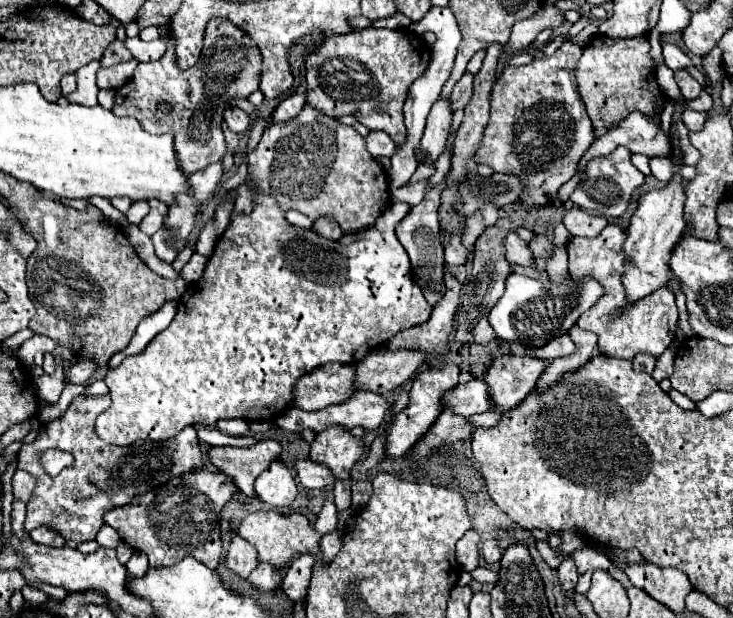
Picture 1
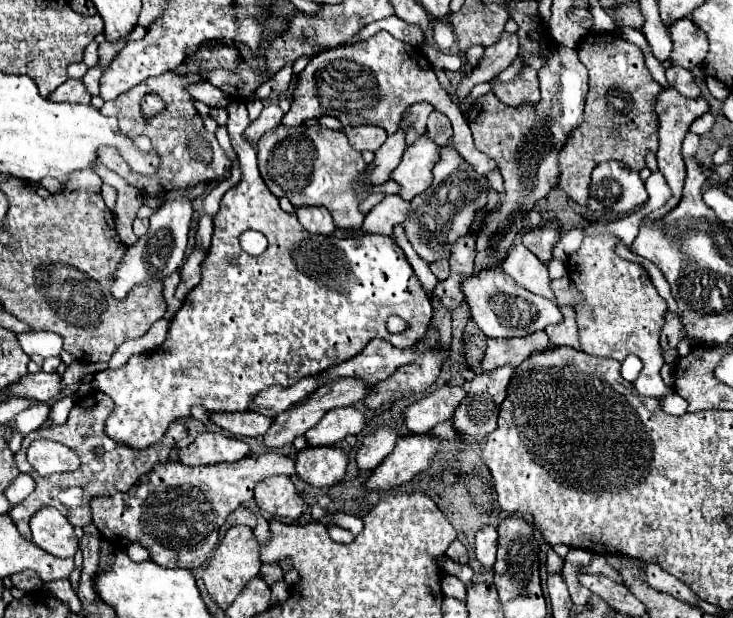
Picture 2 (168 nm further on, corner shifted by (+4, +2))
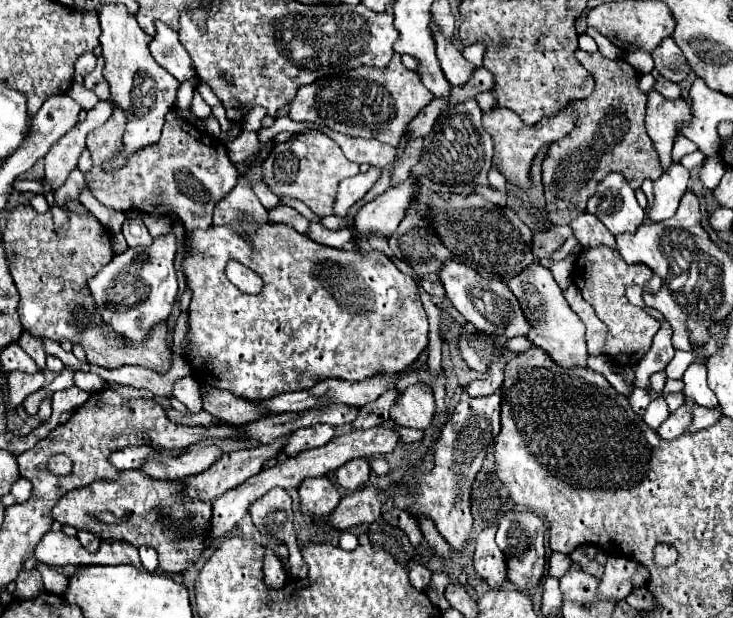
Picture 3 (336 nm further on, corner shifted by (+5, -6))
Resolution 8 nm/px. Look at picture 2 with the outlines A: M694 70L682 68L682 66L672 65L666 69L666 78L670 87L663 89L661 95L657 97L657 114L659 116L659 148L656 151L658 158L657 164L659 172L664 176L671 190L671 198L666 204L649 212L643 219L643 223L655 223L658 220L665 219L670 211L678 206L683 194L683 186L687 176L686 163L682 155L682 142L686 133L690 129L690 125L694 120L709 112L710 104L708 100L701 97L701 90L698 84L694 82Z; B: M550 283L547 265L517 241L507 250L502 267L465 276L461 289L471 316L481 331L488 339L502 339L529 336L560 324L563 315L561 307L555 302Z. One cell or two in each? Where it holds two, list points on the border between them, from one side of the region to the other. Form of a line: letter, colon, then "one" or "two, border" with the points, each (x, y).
A: two, border (670, 87), (675, 88), (687, 97), (701, 97)
B: two, border (502, 267), (520, 285), (534, 293), (554, 300)

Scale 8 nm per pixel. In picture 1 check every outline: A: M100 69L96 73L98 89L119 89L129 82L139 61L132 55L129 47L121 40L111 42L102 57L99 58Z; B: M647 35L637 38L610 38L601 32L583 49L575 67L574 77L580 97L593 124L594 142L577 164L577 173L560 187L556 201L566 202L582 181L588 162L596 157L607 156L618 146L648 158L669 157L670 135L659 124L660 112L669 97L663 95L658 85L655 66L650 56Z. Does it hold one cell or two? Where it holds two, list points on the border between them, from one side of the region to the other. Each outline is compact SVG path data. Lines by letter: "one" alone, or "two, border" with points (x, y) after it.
A: two, border (134, 59), (117, 63), (101, 67)
B: two, border (658, 122), (634, 110), (620, 121), (615, 122), (595, 139)

